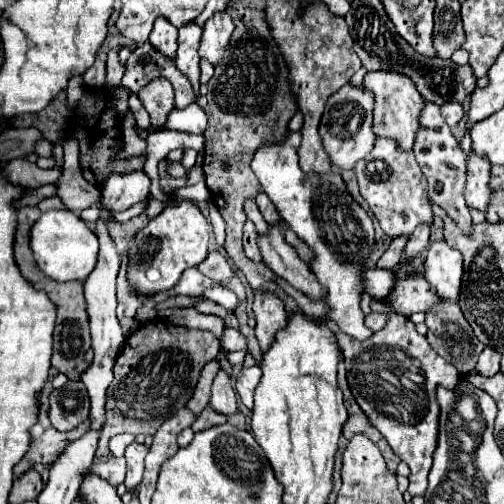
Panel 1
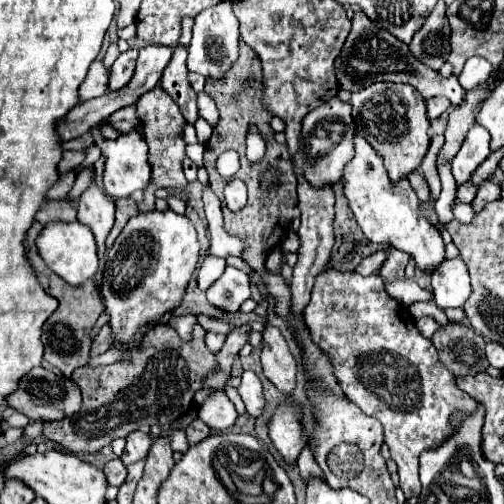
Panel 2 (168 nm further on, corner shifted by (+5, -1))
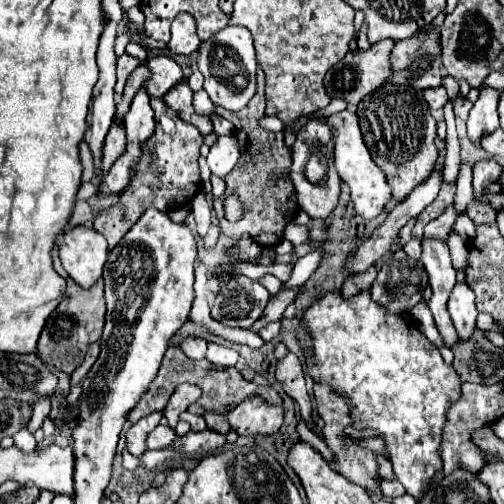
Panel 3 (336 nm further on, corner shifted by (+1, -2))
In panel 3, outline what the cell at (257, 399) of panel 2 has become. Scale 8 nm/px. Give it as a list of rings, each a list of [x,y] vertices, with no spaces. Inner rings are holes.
[[[255,396],[239,404],[239,408],[231,410],[227,420],[237,436],[271,436],[283,424],[283,408],[271,406]]]

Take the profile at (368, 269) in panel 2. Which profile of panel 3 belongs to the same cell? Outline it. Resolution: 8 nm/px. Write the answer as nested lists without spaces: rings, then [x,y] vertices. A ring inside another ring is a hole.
[[[371,266],[371,268],[369,268],[367,272],[363,272],[363,274],[349,276],[349,278],[343,282],[343,286],[341,286],[341,296],[343,296],[343,298],[351,298],[351,296],[355,296],[355,294],[359,294],[359,292],[363,292],[363,290],[369,290],[371,284],[373,284],[373,280],[375,280],[375,276],[377,276],[375,266]]]

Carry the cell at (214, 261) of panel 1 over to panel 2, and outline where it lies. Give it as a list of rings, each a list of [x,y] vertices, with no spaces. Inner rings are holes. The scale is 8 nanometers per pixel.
[[[225,267],[223,275],[207,289],[207,299],[211,305],[221,307],[225,311],[239,311],[241,303],[249,299],[249,277],[245,271],[235,267]]]

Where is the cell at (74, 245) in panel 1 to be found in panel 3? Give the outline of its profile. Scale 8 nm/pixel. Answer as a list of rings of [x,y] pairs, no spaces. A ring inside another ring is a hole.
[[[75,226],[59,236],[59,256],[65,272],[81,288],[91,288],[107,262],[107,240],[91,226]]]

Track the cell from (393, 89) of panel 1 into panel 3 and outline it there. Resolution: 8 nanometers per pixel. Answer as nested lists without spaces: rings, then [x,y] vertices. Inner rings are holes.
[[[385,84],[359,102],[357,116],[373,162],[383,170],[391,186],[393,200],[401,202],[407,198],[407,192],[411,192],[415,186],[419,186],[419,182],[423,182],[423,178],[427,178],[427,174],[431,174],[439,154],[435,146],[437,122],[431,116],[427,102],[423,100],[421,92],[411,86]]]

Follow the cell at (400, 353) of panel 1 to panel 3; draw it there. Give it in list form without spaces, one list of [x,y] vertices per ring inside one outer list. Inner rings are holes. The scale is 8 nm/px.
[[[369,290],[345,300],[339,292],[329,292],[317,300],[305,312],[305,328],[311,336],[311,354],[305,362],[305,372],[315,380],[329,384],[337,394],[349,400],[353,426],[357,430],[377,430],[385,440],[385,450],[393,464],[397,480],[405,486],[417,502],[423,498],[427,482],[441,470],[441,432],[445,414],[461,392],[461,380],[451,366],[441,358],[441,352],[423,336],[423,332],[411,322],[409,314],[387,314],[379,304],[371,300]]]

